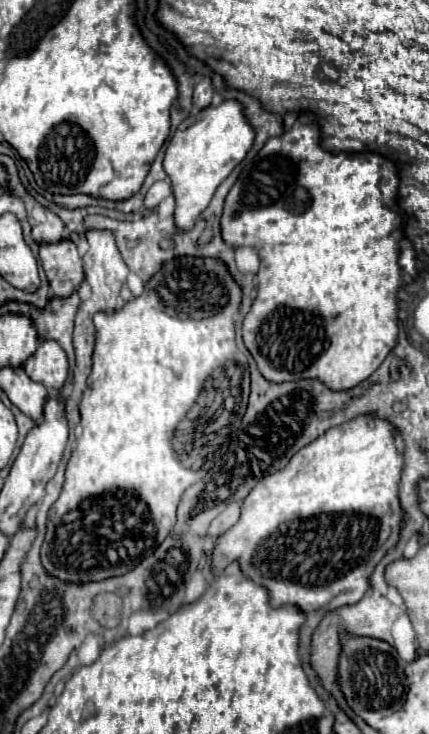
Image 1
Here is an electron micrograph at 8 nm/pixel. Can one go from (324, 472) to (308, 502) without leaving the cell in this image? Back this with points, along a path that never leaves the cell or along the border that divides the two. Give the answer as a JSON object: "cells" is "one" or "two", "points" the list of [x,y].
{"cells":"one","points":[[325,490]]}

